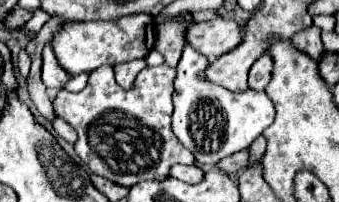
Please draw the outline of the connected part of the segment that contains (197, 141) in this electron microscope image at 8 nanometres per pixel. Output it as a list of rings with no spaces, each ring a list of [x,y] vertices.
[[[184,47],[182,57],[176,65],[174,79],[174,117],[172,131],[180,139],[180,143],[192,151],[196,165],[216,165],[220,159],[234,155],[252,145],[256,137],[264,133],[266,127],[274,121],[274,103],[268,99],[264,91],[238,91],[232,93],[216,83],[204,79],[206,59],[192,51],[192,47]]]

